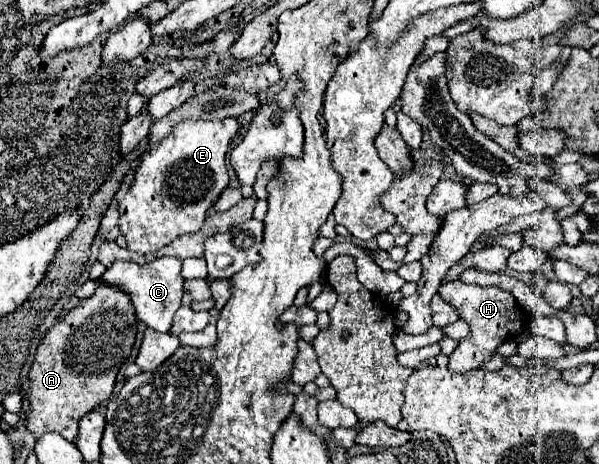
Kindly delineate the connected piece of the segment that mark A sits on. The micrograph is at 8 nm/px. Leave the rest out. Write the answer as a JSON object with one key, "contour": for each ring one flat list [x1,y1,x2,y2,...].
{"contour":[[97,286,93,296,81,300,49,328,37,346,27,376,27,406,23,406,27,430,35,438,41,438,45,432,57,432,65,440,75,442,79,420,111,398,117,372,127,362,135,344,135,332,137,316,129,296,105,286]]}

